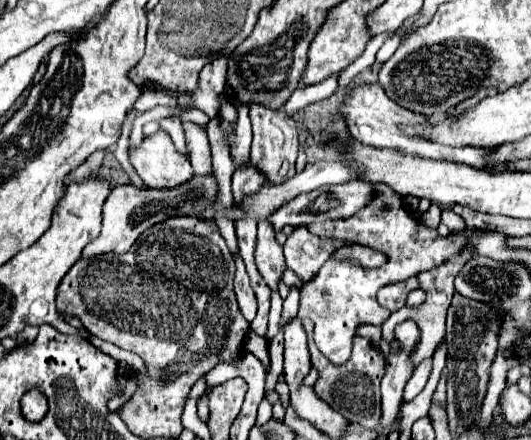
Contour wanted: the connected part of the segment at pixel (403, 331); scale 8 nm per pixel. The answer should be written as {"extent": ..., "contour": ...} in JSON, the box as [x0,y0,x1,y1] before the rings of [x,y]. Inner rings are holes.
{"extent":[394,321,420,355],"contour":[[[404,321],[404,323],[396,325],[394,333],[396,333],[396,339],[402,345],[402,353],[400,355],[410,355],[410,351],[414,349],[414,345],[416,345],[416,341],[420,337],[418,335],[418,327],[412,321]]]}

